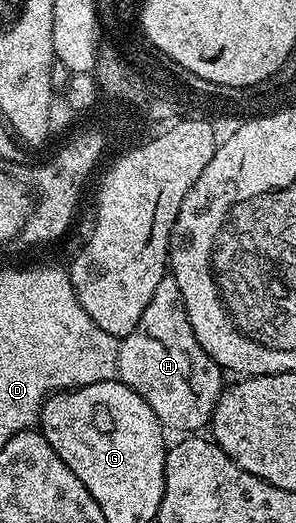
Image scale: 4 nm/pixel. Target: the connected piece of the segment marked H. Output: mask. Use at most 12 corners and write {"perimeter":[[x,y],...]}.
{"perimeter":[[166,274],[117,378],[167,432],[198,433],[224,372],[196,341]]}

